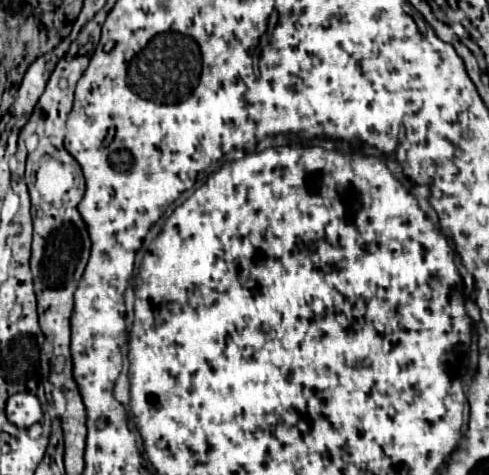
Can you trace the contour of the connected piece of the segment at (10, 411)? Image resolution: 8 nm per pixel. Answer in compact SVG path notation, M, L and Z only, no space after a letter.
M28 392L12 394L6 402L6 416L14 426L30 428L32 424L40 422L42 408L34 394L28 394Z

